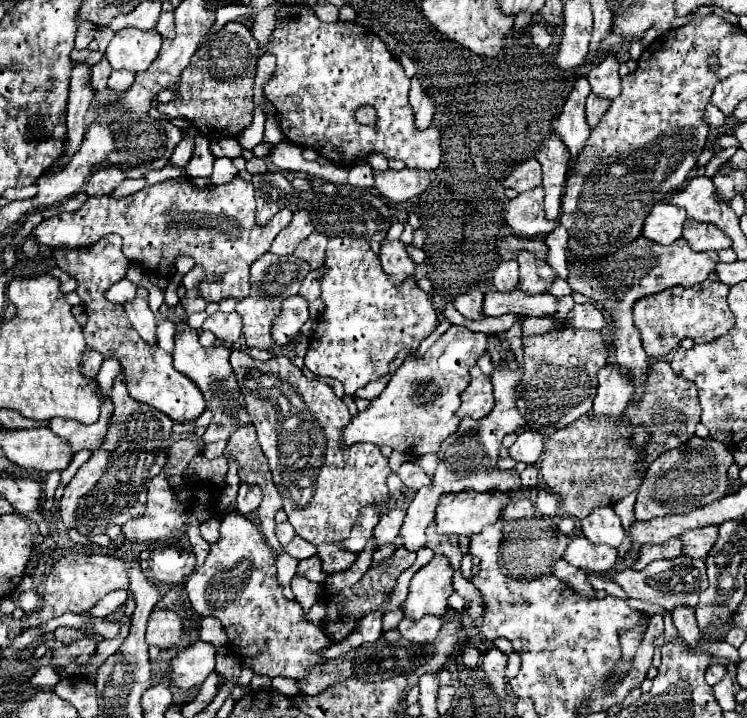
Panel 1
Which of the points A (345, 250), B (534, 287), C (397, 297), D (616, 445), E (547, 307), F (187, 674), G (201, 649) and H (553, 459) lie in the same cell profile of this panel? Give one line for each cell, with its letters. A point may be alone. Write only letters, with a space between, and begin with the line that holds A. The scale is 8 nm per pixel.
A C
B
D H
E
F G

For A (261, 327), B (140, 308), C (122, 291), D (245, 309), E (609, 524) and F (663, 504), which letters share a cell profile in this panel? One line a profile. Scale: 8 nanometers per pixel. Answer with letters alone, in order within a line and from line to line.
A D
B
C
E
F

